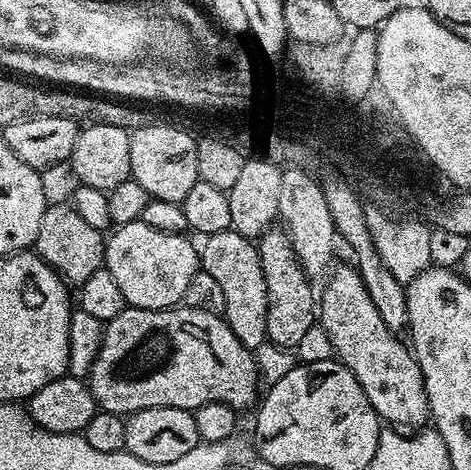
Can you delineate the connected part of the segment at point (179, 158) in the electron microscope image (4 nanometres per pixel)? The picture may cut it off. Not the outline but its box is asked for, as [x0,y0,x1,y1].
[130,123,200,203]

